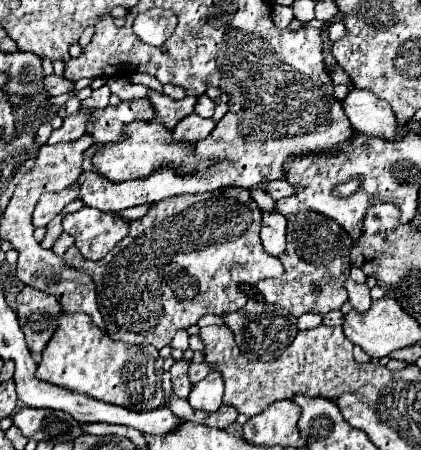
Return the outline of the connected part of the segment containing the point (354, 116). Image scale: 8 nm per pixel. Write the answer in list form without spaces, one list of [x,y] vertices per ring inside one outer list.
[[[353,88],[343,100],[343,108],[353,128],[365,136],[393,142],[401,132],[405,132],[405,126],[397,124],[397,118],[393,116],[389,104],[373,96],[369,90]]]

